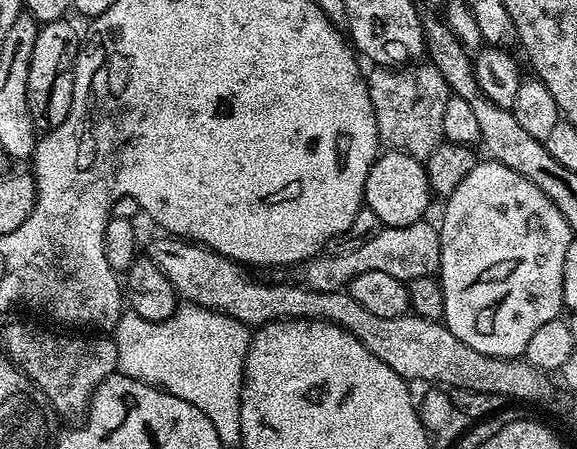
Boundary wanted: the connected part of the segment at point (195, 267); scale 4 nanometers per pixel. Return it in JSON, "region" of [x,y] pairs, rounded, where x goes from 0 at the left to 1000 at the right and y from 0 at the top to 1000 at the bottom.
{"region":[[[305,528],[284,530],[272,532],[260,546],[255,575],[269,590],[276,590],[276,599],[282,599],[282,608],[307,646],[308,659],[322,677],[357,684],[367,693],[397,702],[433,733],[454,728],[458,719],[470,719],[475,710],[558,710],[563,719],[577,719],[582,728],[591,728],[601,742],[608,742],[631,773],[643,777],[643,786],[650,786],[650,795],[657,795],[657,804],[678,813],[678,822],[685,822],[685,831],[692,831],[695,842],[704,849],[738,844],[747,853],[744,857],[773,853],[771,862],[778,866],[801,862],[802,866],[842,871],[877,884],[891,880],[896,889],[945,889],[958,871],[957,857],[951,855],[953,837],[934,824],[932,817],[922,817],[920,811],[910,806],[908,797],[867,800],[837,786],[823,786],[823,777],[802,768],[802,759],[795,759],[795,751],[789,751],[789,742],[782,742],[769,717],[735,710],[718,697],[704,697],[692,706],[650,706],[650,697],[629,688],[629,679],[622,679],[622,670],[615,670],[615,661],[608,661],[603,646],[598,644],[542,648],[537,639],[516,635],[513,628],[510,628],[511,633],[458,630],[452,621],[430,621],[418,606],[423,601],[412,588],[386,572],[378,559],[364,559],[354,546]]]}

